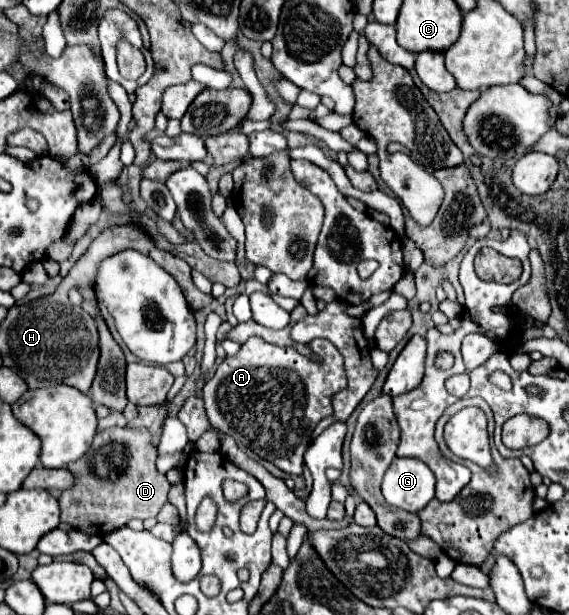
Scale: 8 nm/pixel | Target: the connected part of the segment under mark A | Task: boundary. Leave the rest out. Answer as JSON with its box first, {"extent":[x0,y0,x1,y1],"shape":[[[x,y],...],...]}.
{"extent":[201,337,347,475],"shape":[[[251,337],[245,345],[241,345],[237,355],[227,357],[217,367],[215,375],[201,389],[205,411],[213,427],[231,435],[241,447],[251,449],[255,455],[271,461],[275,467],[279,467],[281,471],[289,475],[303,473],[303,453],[307,449],[313,429],[321,419],[333,413],[333,407],[331,407],[333,393],[343,389],[343,385],[347,385],[343,357],[331,341],[313,339],[311,343],[307,343],[307,347],[313,353],[317,353],[319,361],[303,357],[293,347],[277,347],[277,345],[263,341],[261,337]]]}

